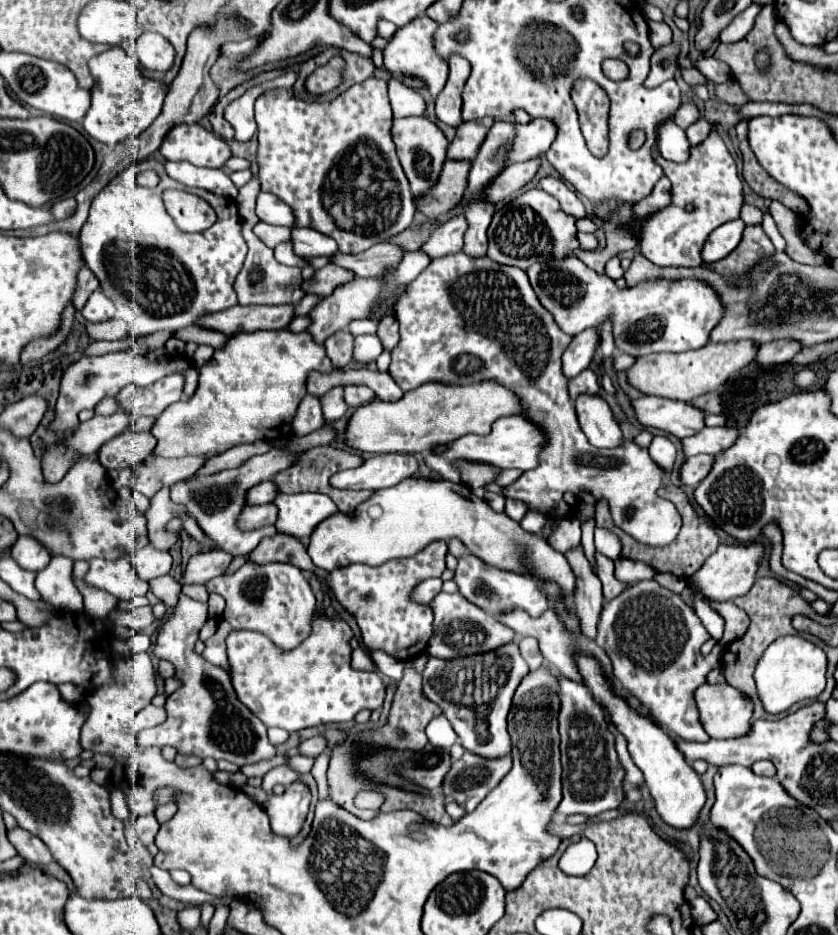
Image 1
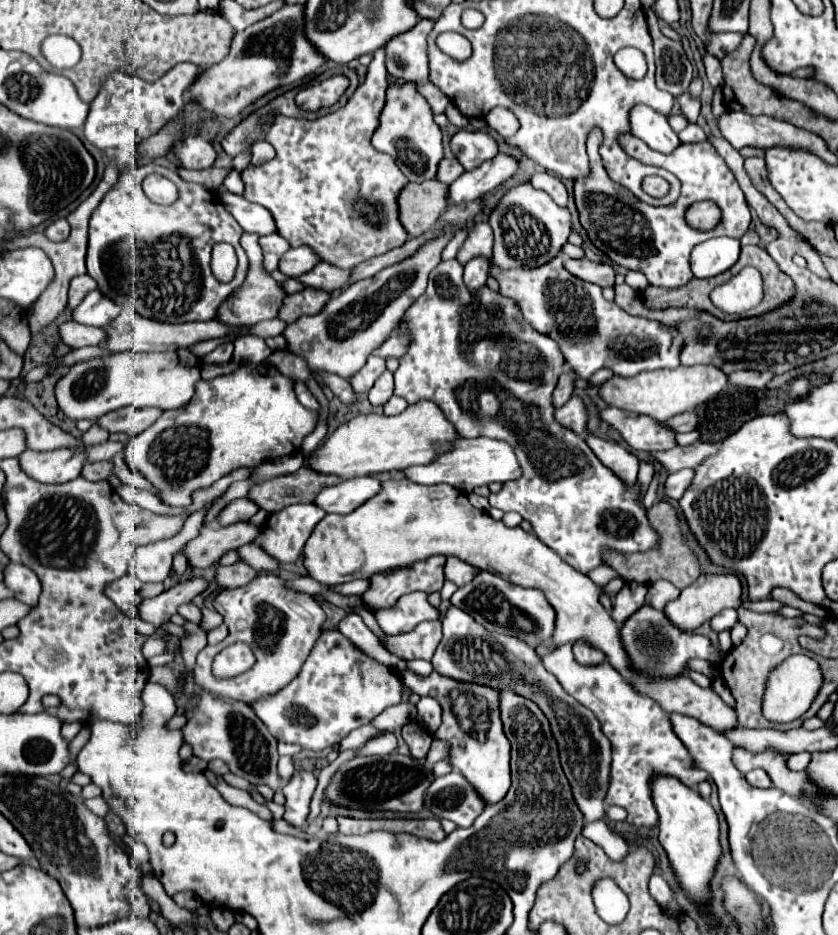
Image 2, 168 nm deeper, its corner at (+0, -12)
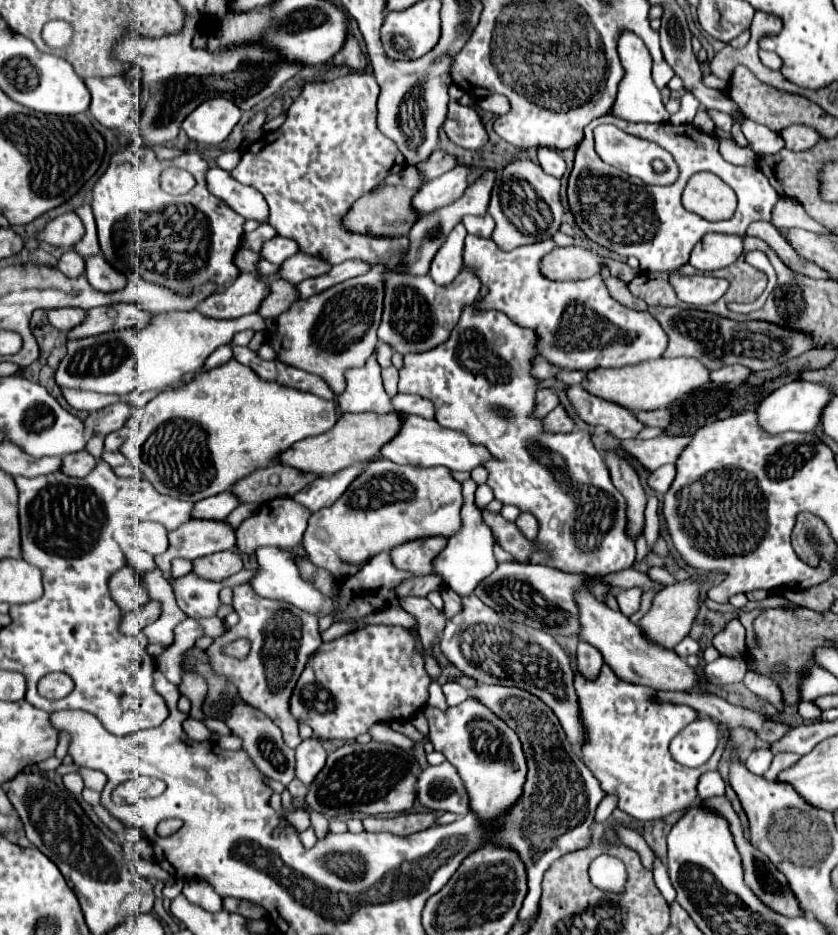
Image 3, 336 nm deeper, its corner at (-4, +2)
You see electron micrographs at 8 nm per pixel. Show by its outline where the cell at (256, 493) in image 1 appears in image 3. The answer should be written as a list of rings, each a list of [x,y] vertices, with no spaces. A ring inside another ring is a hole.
[[[226,489],[214,497],[198,501],[194,505],[194,517],[198,517],[198,519],[226,519],[238,505],[240,505],[240,499],[230,489]]]

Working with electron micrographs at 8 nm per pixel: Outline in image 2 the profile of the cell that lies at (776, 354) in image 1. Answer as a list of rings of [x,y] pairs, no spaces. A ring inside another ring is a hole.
[[[734,371],[728,375],[728,383],[746,389],[764,389],[772,377],[770,371]]]

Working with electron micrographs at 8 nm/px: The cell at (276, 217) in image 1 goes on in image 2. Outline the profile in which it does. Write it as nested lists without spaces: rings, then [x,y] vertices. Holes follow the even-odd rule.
[[[222,191],[220,201],[246,233],[270,235],[276,231],[270,211],[266,211],[262,205],[254,205],[246,201],[242,195],[234,195],[230,191]]]

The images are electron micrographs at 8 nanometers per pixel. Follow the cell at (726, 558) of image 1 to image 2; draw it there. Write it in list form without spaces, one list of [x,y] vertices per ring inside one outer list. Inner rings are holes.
[[[734,573],[700,575],[692,585],[688,585],[686,589],[682,589],[680,595],[674,601],[666,603],[664,613],[670,619],[670,623],[674,623],[674,627],[678,627],[680,631],[692,633],[702,623],[706,623],[708,619],[712,619],[714,615],[718,615],[722,609],[740,607],[740,595],[742,595],[742,585],[740,585],[740,579]]]

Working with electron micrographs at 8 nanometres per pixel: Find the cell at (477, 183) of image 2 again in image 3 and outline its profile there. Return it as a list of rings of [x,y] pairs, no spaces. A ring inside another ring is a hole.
[[[456,165],[452,171],[444,173],[442,177],[436,177],[436,179],[424,183],[420,193],[412,199],[414,207],[420,213],[430,213],[438,207],[458,201],[464,195],[466,187],[470,185],[468,183],[470,169],[472,169],[470,165]]]

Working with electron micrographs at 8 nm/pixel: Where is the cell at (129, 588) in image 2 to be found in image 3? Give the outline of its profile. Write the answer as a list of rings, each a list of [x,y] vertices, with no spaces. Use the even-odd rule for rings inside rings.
[[[126,565],[118,569],[108,581],[110,595],[126,613],[140,609],[148,601],[146,587],[138,579],[140,579],[140,573],[132,565]]]

